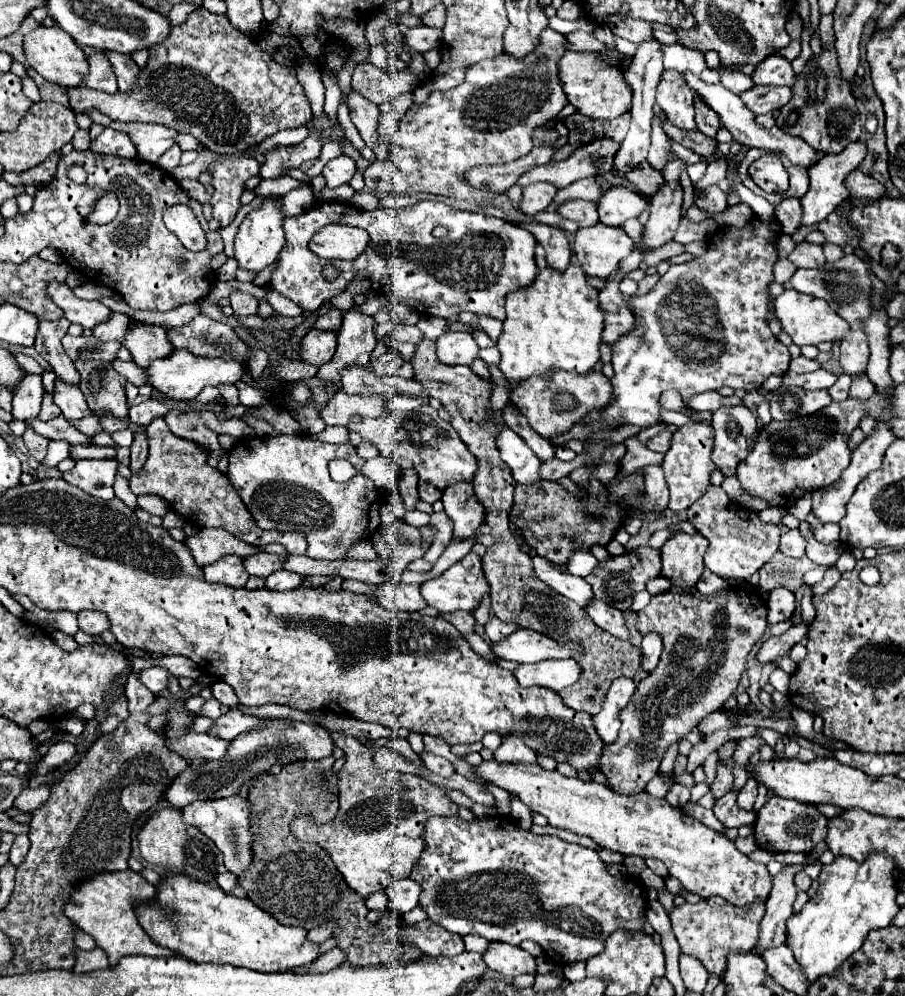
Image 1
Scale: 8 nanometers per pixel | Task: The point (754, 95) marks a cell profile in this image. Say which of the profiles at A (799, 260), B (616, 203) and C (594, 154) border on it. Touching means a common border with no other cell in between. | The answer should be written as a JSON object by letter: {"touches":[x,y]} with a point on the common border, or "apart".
{"A":"apart","B":"apart","C":"apart"}

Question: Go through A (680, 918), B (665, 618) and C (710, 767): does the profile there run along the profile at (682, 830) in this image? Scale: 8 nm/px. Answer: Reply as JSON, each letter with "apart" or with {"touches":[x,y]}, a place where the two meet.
{"A":{"touches":[732,903]},"B":{"touches":[623,794]},"C":"apart"}

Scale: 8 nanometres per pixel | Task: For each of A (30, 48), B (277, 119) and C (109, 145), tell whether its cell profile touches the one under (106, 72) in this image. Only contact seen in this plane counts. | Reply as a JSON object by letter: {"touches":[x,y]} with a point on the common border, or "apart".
{"A":{"touches":[88,70]},"B":{"touches":[99,90]},"C":"apart"}

